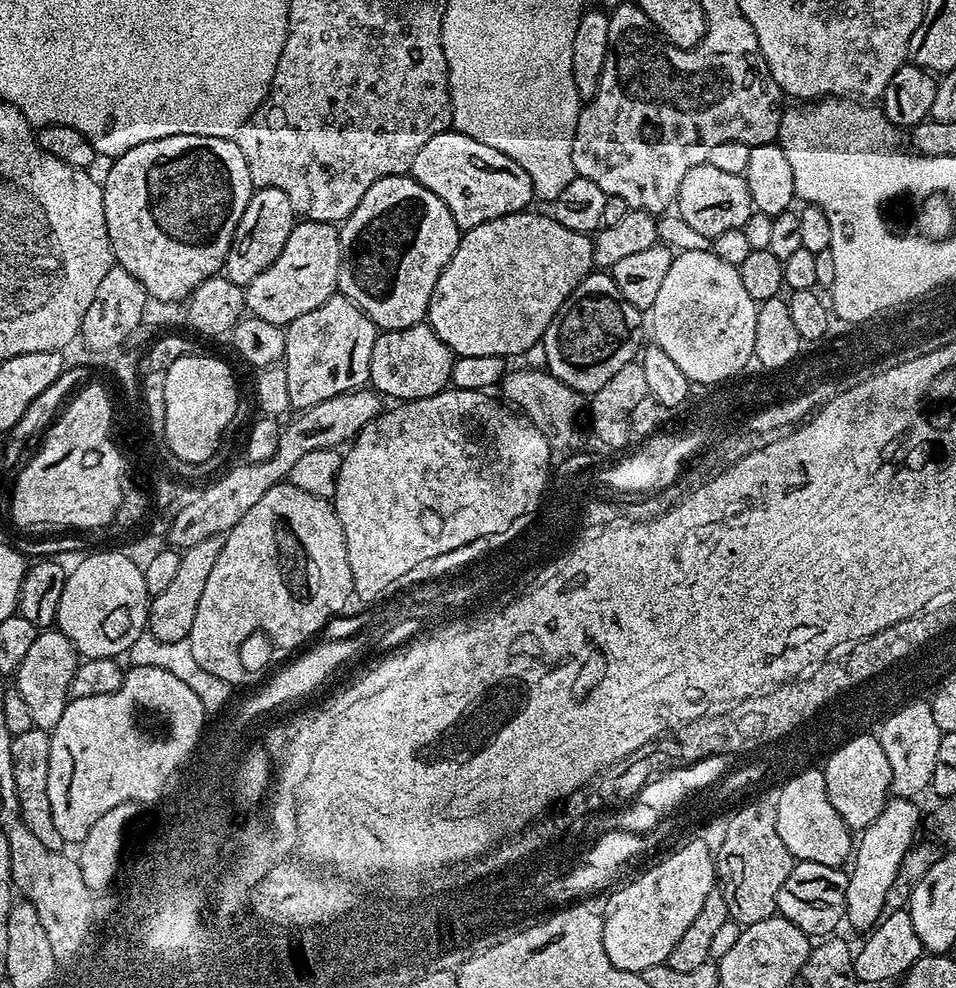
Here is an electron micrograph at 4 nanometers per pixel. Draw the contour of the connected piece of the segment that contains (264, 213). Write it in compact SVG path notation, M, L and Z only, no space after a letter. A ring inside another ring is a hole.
M256 188L250 202L246 202L246 210L242 210L242 218L234 230L234 238L230 242L230 250L224 259L222 275L230 282L247 286L262 274L282 254L282 246L286 246L286 238L290 238L290 230L298 223L294 206L290 206L290 198L277 188Z

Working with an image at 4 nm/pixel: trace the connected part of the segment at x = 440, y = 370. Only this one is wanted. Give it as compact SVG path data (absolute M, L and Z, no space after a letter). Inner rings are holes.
M427 322L410 326L406 330L381 331L374 342L374 354L370 354L371 387L381 397L393 396L393 401L421 400L443 392L452 378L454 353L434 334Z

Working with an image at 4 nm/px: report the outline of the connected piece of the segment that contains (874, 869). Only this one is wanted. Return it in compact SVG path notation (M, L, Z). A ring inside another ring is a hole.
M908 798L889 799L880 816L874 818L868 828L859 833L854 859L851 861L852 868L848 872L844 907L847 923L852 923L856 928L871 930L885 915L884 903L888 900L888 891L896 884L900 863L903 862L904 855L912 844L912 835L916 832L916 808L912 804L915 803Z

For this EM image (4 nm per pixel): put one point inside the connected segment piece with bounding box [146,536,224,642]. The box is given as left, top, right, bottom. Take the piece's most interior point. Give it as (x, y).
(171, 614)

